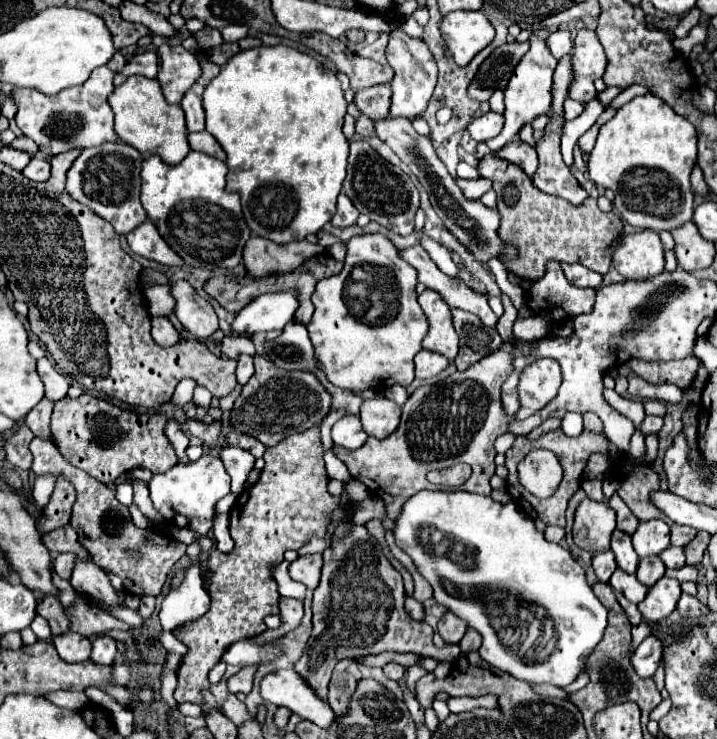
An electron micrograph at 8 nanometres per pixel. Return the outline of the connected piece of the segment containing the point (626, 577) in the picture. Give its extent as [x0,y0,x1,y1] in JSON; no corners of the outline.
[609,568,647,604]

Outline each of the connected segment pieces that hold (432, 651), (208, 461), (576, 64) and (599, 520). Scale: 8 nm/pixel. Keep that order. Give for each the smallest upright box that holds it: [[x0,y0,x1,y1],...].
[[295,526,461,698],[149,454,229,534],[569,30,607,102],[573,498,615,552]]

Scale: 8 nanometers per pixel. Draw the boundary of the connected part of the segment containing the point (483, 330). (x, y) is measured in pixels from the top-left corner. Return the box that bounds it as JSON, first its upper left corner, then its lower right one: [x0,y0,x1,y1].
[453,310,501,370]

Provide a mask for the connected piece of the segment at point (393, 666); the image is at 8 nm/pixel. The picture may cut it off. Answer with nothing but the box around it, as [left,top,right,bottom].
[383,662,405,680]

